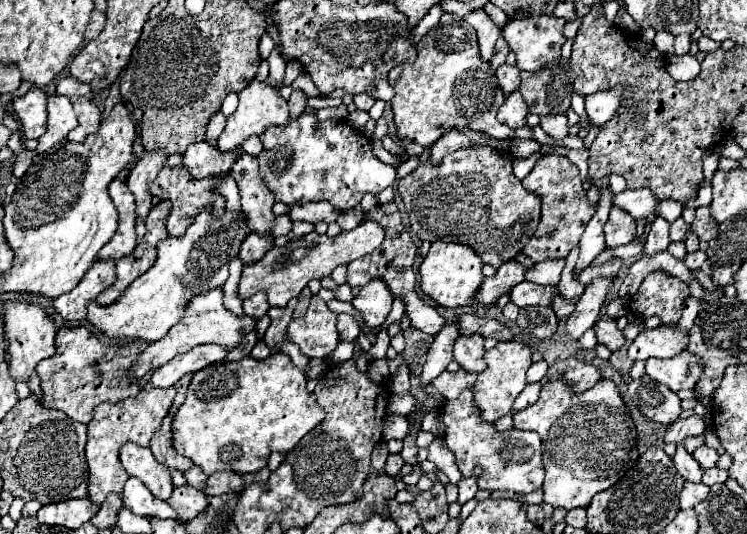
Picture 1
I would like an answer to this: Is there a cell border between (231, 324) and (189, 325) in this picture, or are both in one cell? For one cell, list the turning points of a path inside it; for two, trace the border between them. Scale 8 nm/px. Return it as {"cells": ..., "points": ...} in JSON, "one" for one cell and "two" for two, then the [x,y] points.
{"cells":"one","points":[[210,330]]}

